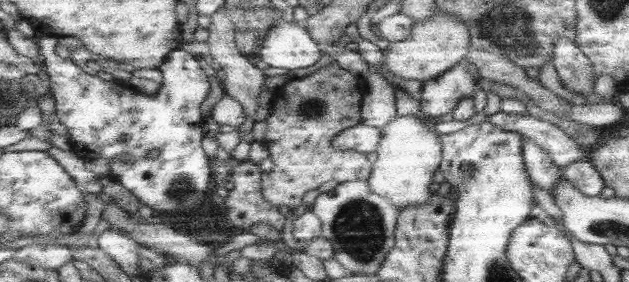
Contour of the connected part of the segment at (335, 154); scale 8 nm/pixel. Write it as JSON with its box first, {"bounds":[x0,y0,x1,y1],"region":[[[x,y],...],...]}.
{"bounds":[262,59,373,209],"region":[[[334,59],[307,77],[291,78],[279,91],[275,92],[271,113],[265,121],[267,127],[264,136],[273,168],[268,173],[263,174],[262,186],[263,194],[271,204],[278,207],[285,205],[294,209],[302,204],[306,191],[318,189],[320,185],[324,185],[332,179],[338,183],[358,179],[369,181],[373,172],[373,162],[366,157],[366,154],[358,150],[343,150],[333,145],[333,140],[339,133],[361,123],[361,107],[366,93],[364,80],[352,75],[350,71],[342,69],[340,63]]]}

